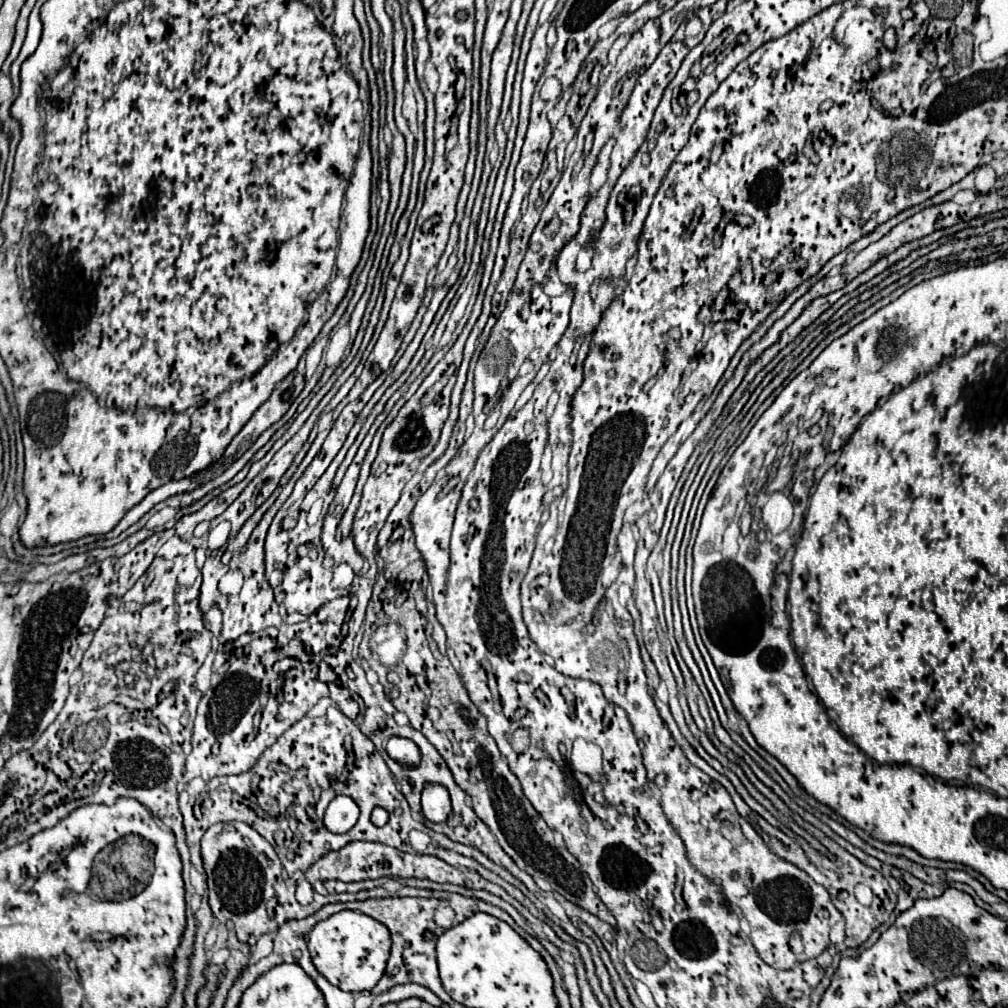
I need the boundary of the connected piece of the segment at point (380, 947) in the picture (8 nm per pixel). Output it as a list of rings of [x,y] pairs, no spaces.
[[[342,910],[318,922],[308,936],[308,950],[316,970],[330,984],[346,992],[364,992],[372,990],[378,984],[386,968],[390,944],[392,942],[388,936],[388,928],[384,924],[376,922],[374,918],[362,912],[352,910]]]

